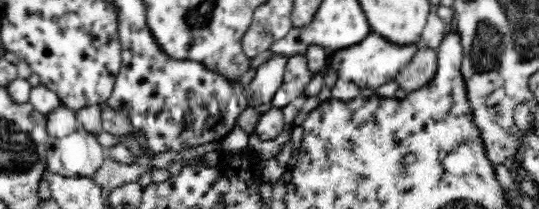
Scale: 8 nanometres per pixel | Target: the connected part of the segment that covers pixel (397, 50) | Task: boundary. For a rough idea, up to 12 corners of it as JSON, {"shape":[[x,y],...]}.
{"shape":[[371,33],[330,53],[329,67],[360,89],[394,81],[422,45]]}

